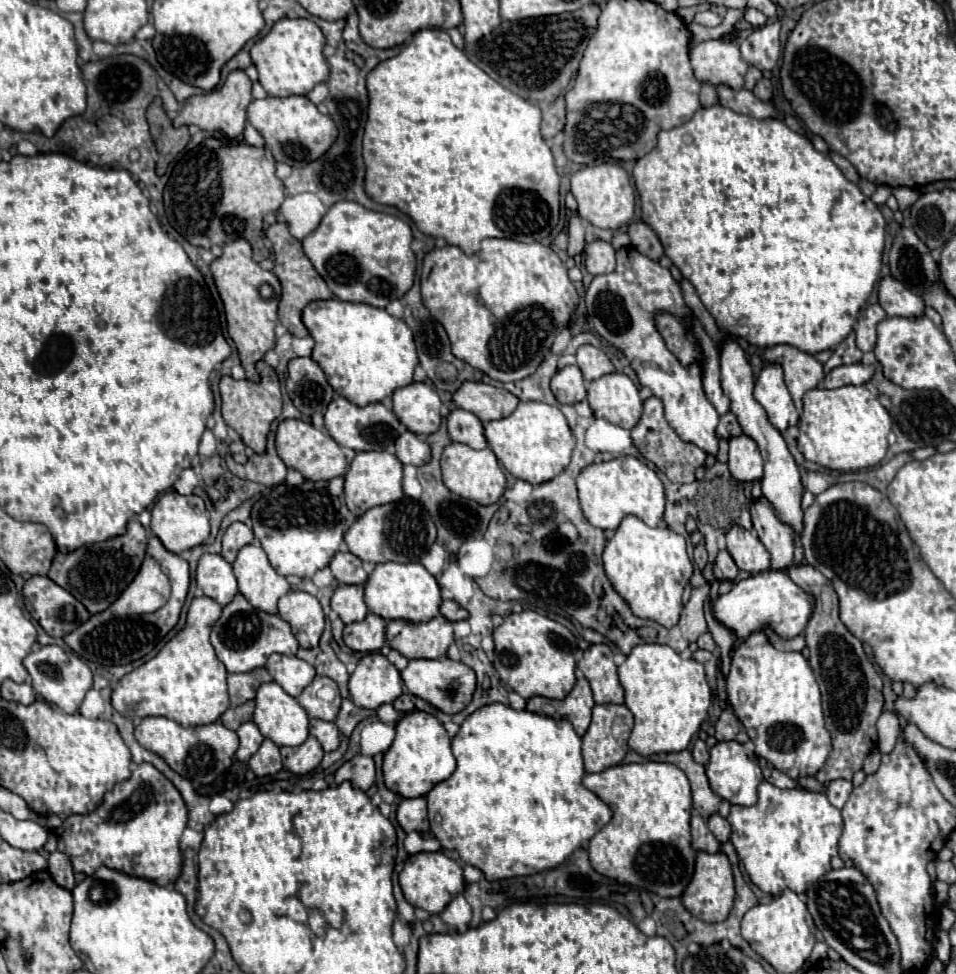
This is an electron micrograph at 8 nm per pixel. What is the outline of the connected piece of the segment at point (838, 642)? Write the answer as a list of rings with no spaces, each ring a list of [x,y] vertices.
[[[801,564],[799,568],[789,568],[791,580],[813,596],[813,616],[805,628],[807,648],[809,648],[809,664],[815,672],[817,684],[821,688],[825,726],[831,734],[831,754],[825,762],[825,768],[817,772],[817,782],[827,786],[831,780],[843,778],[851,780],[851,776],[861,770],[865,756],[877,748],[877,718],[883,710],[883,682],[875,666],[869,662],[863,652],[861,640],[855,638],[839,618],[839,600],[831,586],[831,582],[813,566]]]

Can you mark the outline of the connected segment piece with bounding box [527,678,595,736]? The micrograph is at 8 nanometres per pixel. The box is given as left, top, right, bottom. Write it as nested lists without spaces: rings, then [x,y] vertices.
[[[579,678],[573,690],[565,696],[565,700],[547,700],[541,696],[527,700],[527,710],[541,714],[547,710],[553,718],[567,718],[575,732],[583,736],[591,722],[591,708],[593,708],[593,694],[589,688],[589,682],[585,678]]]

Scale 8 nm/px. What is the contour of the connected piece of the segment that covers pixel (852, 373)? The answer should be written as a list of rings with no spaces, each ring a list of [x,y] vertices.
[[[851,364],[851,366],[839,366],[833,368],[829,374],[823,378],[823,388],[841,388],[847,384],[863,384],[871,380],[873,368],[863,366],[863,364]]]

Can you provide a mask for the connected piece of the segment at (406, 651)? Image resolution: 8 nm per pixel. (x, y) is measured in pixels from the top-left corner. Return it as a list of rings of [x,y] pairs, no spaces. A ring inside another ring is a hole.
[[[441,614],[429,622],[413,624],[405,620],[391,620],[387,624],[387,642],[405,658],[441,658],[453,640],[453,622]]]

